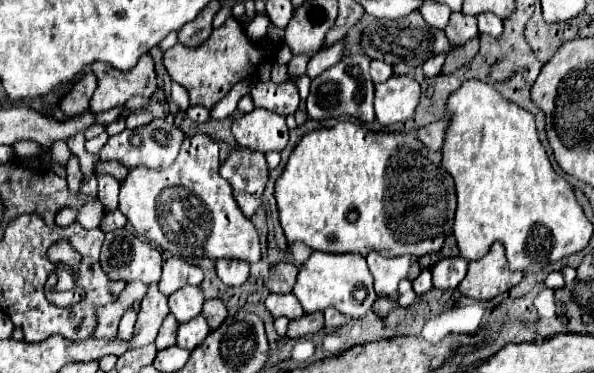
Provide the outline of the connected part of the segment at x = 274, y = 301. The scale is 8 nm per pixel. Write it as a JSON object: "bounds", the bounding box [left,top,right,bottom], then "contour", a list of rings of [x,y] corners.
{"bounds":[266,294,302,320],"contour":[[[270,294],[266,298],[266,308],[274,318],[286,316],[288,320],[298,320],[302,318],[302,306],[298,304],[294,294],[286,294],[286,296],[278,296],[278,294]]]}

